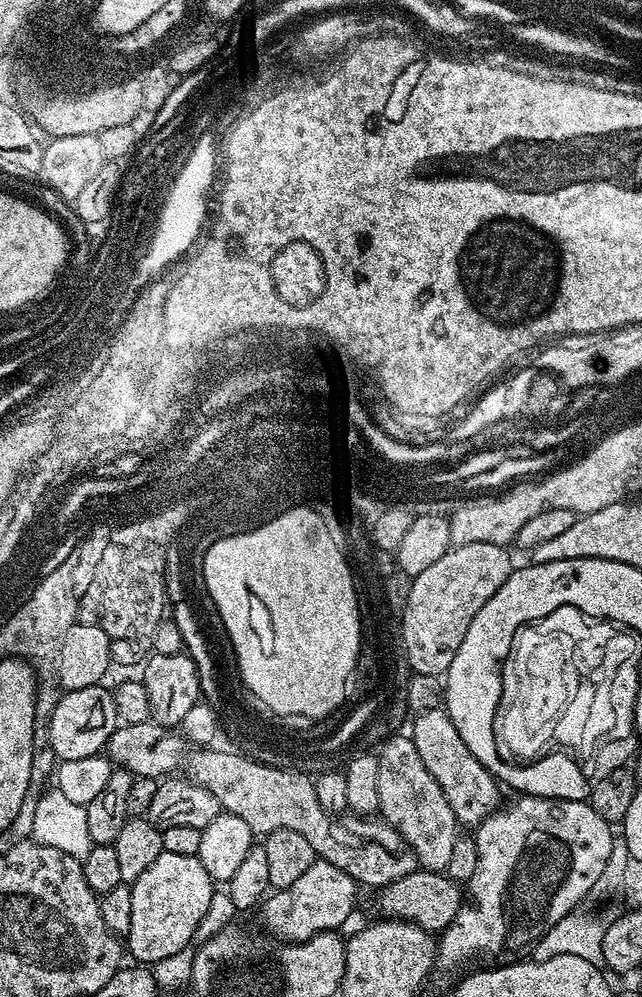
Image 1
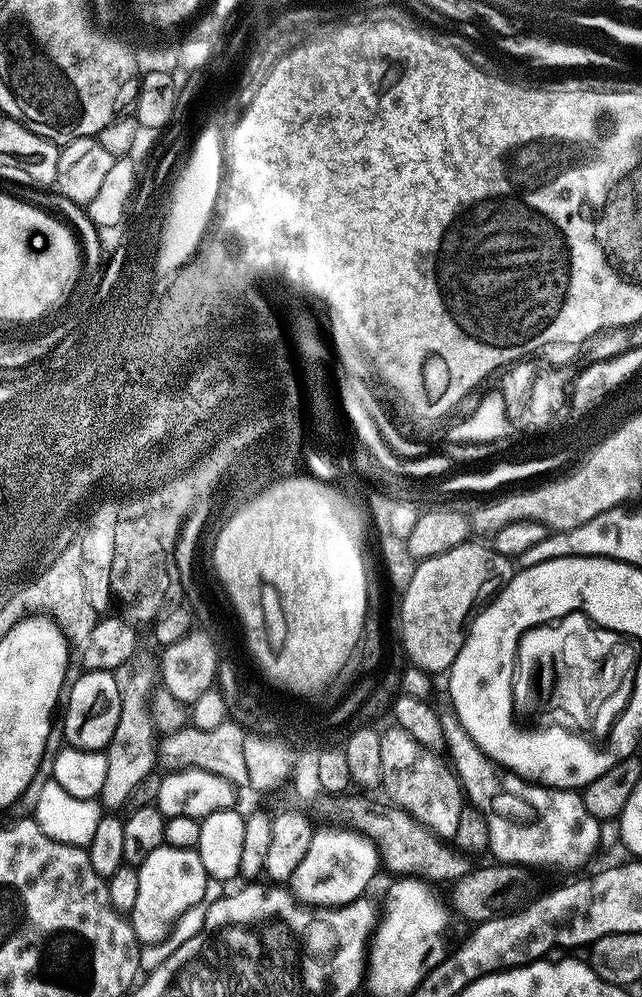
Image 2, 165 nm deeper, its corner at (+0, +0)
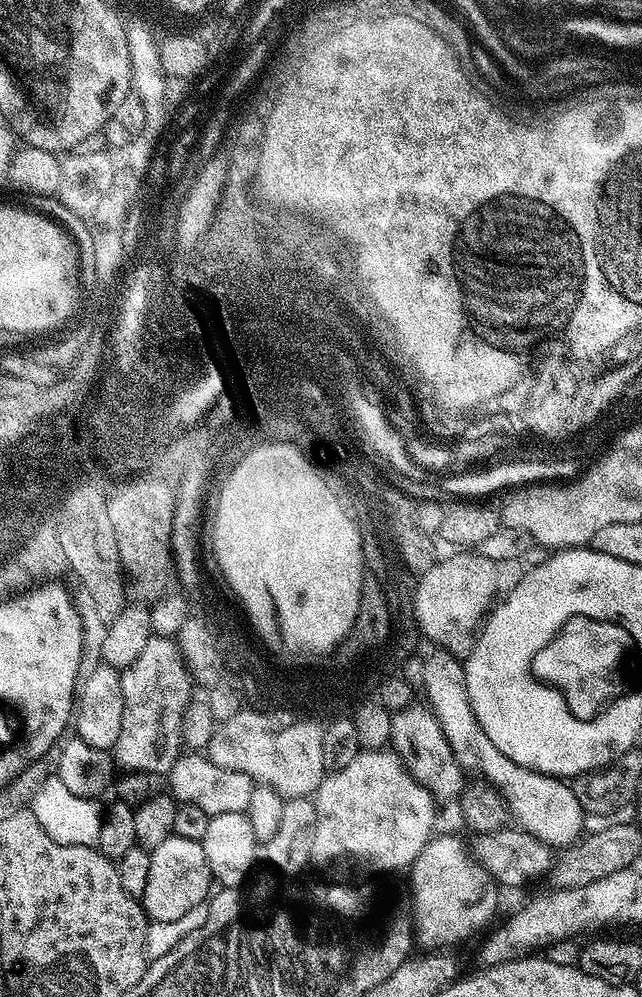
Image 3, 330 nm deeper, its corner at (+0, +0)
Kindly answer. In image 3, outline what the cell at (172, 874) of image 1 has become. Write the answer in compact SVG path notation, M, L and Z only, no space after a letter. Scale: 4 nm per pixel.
M172 835L166 838L166 842L162 842L162 846L151 849L151 854L150 879L146 881L146 890L142 897L142 905L149 921L174 922L174 918L190 914L194 906L209 899L214 881L201 841Z

